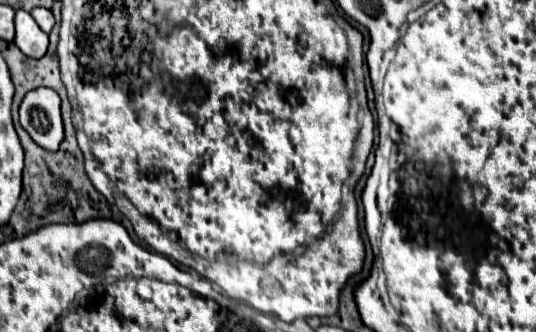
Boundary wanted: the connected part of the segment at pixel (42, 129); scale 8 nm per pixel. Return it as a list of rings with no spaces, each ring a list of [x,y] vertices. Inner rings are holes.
[[[31,90],[19,106],[19,122],[27,134],[45,150],[57,150],[65,138],[59,94],[55,90]]]

